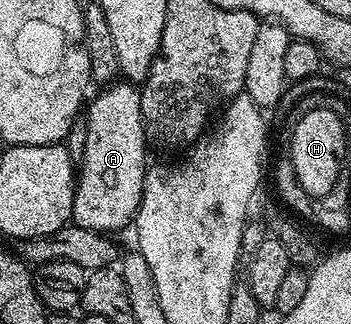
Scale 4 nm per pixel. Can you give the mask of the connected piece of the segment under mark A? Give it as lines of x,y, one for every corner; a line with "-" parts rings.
120,80
101,90
104,91
86,106
86,152
74,182
76,195
71,221
88,230
111,232
122,229
127,222
129,225
140,211
146,139
139,89
127,80

